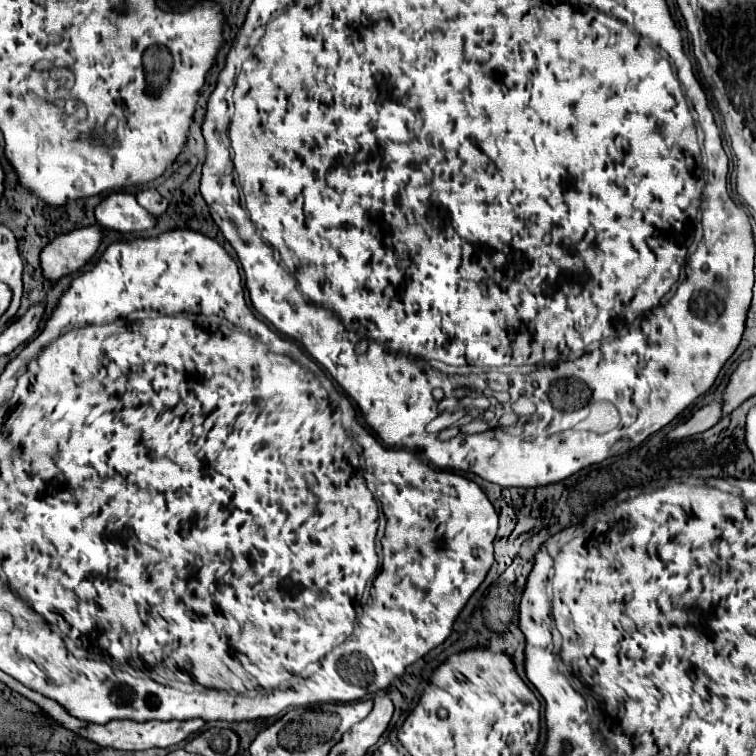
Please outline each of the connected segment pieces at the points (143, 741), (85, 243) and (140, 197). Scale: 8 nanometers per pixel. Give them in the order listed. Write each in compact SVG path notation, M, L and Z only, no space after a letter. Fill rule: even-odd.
M9 679L5 685L7 685L11 691L15 691L15 693L23 695L25 699L29 699L31 703L39 705L41 711L43 711L47 717L51 717L57 725L61 725L61 727L73 731L75 735L79 735L79 737L83 737L83 739L87 739L87 741L91 741L91 743L95 743L95 745L99 745L99 747L113 747L113 749L121 749L121 751L145 751L145 749L151 749L151 747L173 747L173 745L179 745L181 741L185 741L187 737L191 737L193 733L197 733L197 731L201 731L201 729L205 727L205 721L201 721L201 719L167 721L167 723L165 723L165 721L137 723L137 721L127 721L127 719L125 719L125 721L111 721L111 723L105 723L105 725L87 723L87 721L79 721L79 719L71 717L69 713L65 713L65 709L63 709L59 703L55 703L53 699L45 699L43 695L39 695L39 693L27 689L27 687L23 687L23 685L21 685L19 681L15 681L15 679Z
M81 227L63 235L57 235L41 251L41 271L49 281L57 281L63 275L69 275L81 269L97 253L101 243L101 227Z
M155 189L139 191L135 197L137 197L137 203L139 203L143 209L147 209L153 217L163 215L165 209L167 209L167 205L169 205L169 201L167 201L165 197L161 197Z

